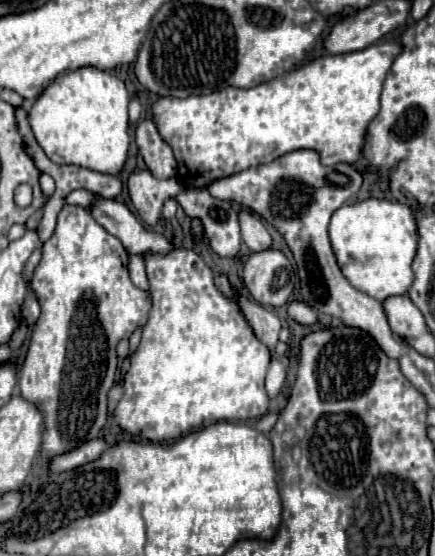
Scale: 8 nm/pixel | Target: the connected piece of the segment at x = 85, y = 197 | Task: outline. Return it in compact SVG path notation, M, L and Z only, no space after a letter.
M74 190L74 192L68 194L66 202L68 202L68 204L78 204L78 206L84 206L84 208L90 208L90 206L94 204L96 196L98 196L98 194L90 192L90 190Z

